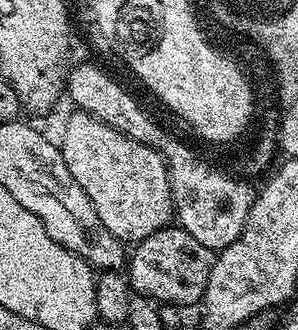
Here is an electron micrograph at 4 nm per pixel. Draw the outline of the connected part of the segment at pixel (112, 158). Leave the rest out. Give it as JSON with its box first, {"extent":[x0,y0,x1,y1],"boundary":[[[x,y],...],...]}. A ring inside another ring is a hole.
{"extent":[59,111,173,243],"boundary":[[[72,111],[68,122],[64,125],[64,138],[59,138],[60,154],[70,171],[74,175],[74,183],[86,191],[94,211],[100,222],[121,243],[137,243],[151,233],[162,229],[173,220],[172,192],[168,182],[168,168],[164,166],[164,158],[156,149],[135,141],[126,133],[121,133],[114,126],[100,121],[93,113]]]}

